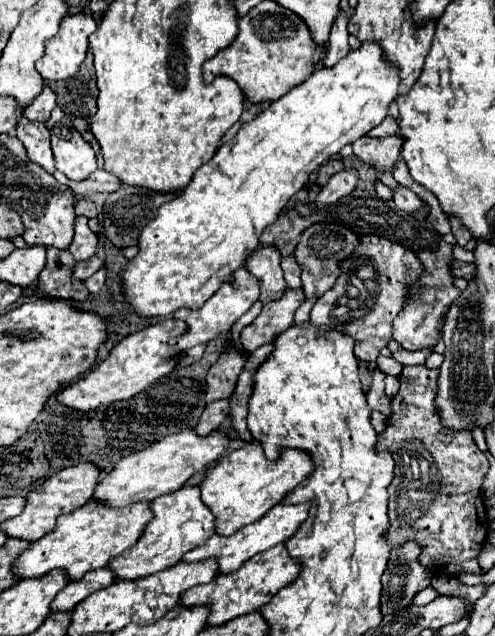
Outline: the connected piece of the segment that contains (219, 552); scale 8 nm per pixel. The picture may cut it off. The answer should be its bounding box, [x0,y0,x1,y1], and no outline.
[182,503,308,573]

